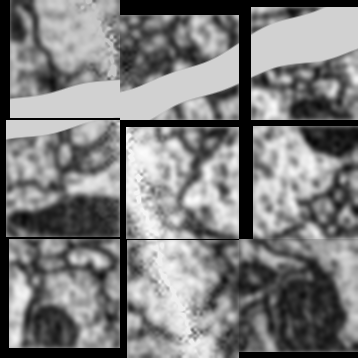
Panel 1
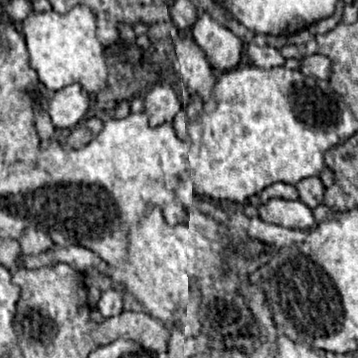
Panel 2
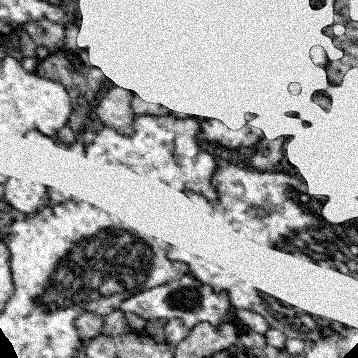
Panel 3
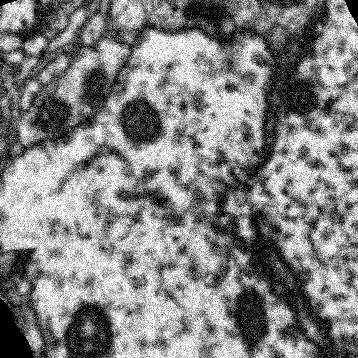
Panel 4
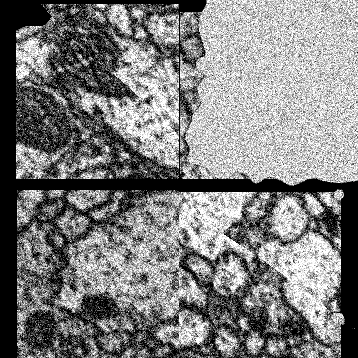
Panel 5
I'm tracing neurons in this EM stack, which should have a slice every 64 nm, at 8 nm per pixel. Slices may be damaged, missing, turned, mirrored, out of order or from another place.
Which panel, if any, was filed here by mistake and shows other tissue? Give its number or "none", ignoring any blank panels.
4

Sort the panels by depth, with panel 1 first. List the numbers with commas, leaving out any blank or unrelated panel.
1, 2, 5, 3

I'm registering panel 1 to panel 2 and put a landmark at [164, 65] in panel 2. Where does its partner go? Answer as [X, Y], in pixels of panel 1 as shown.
[159, 55]

